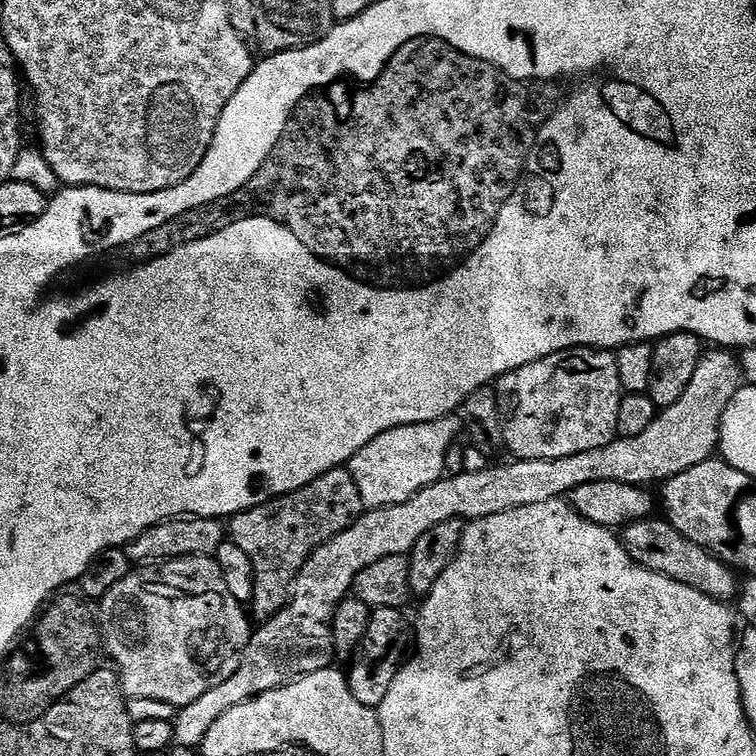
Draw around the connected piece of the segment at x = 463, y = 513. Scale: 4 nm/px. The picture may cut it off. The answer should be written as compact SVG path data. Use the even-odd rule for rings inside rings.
M705 351L690 386L686 386L686 394L682 394L674 406L659 409L654 422L650 422L643 434L634 438L621 436L606 446L598 446L598 450L582 450L582 454L570 454L570 458L513 459L512 464L500 464L497 468L480 468L477 472L460 472L457 476L448 474L406 502L365 511L350 527L342 530L342 534L312 551L292 583L288 605L253 631L236 673L226 678L222 686L214 686L214 690L202 694L198 702L190 702L190 706L177 711L172 725L175 743L199 749L206 738L206 730L210 730L226 710L234 710L234 706L253 700L263 692L281 688L291 680L301 680L306 674L333 667L336 655L332 637L334 610L351 593L354 578L358 578L366 566L374 566L378 558L408 556L414 542L441 522L471 522L506 510L559 500L589 482L652 486L655 480L669 480L682 474L682 470L690 470L690 466L713 459L720 446L722 414L726 414L726 406L730 406L730 398L738 394L743 378L735 351Z

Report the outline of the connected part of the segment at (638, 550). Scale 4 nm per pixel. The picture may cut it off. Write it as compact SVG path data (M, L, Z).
M667 518L656 519L639 520L623 529L624 548L630 558L634 558L634 562L638 562L646 570L677 580L679 584L690 586L716 600L731 601L731 596L733 599L738 592L737 573L713 552L698 546L698 542L690 542L690 538L678 534L678 530L672 528L672 523Z

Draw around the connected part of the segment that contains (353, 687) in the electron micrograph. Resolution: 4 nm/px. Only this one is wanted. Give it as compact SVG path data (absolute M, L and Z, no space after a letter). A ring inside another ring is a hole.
M399 608L372 609L372 626L366 637L366 647L351 661L352 672L347 673L350 690L362 706L379 709L382 698L386 698L394 678L398 678L400 669L409 659L414 644L414 628L404 615Z

